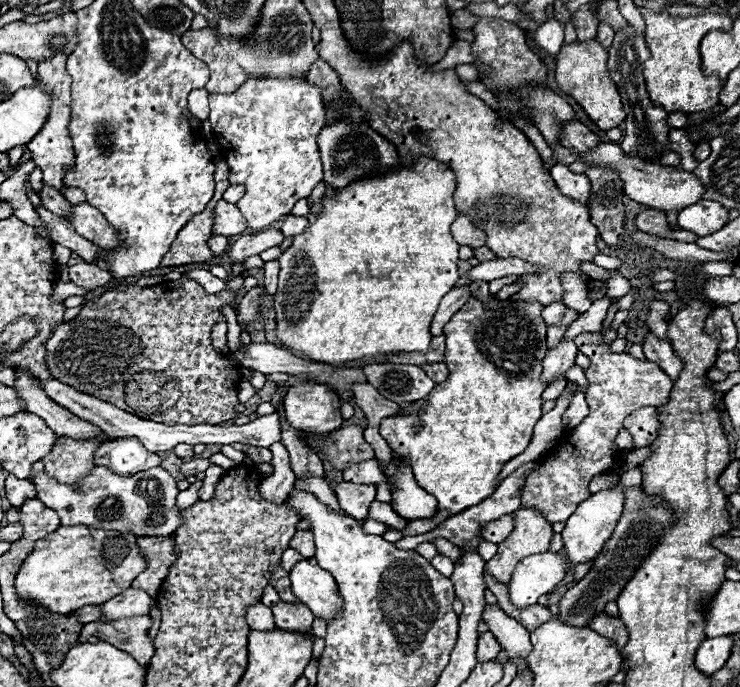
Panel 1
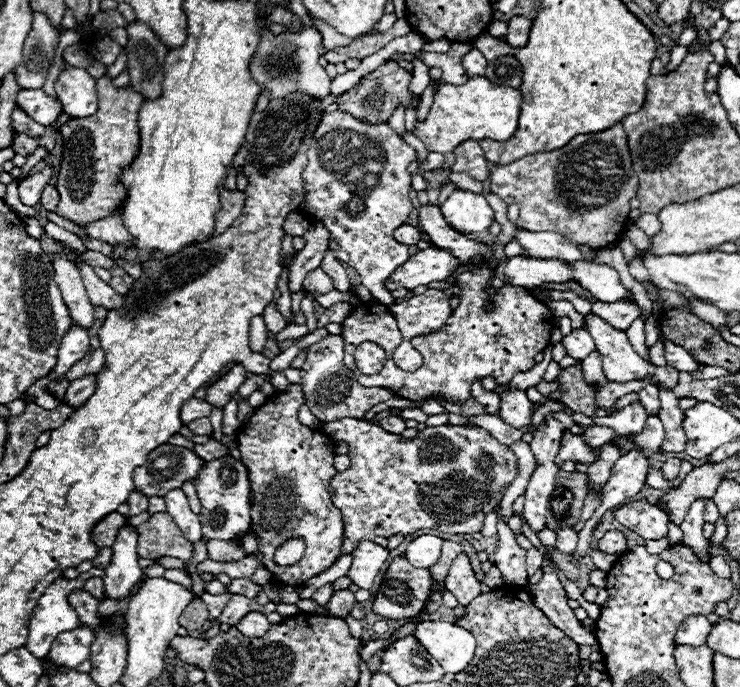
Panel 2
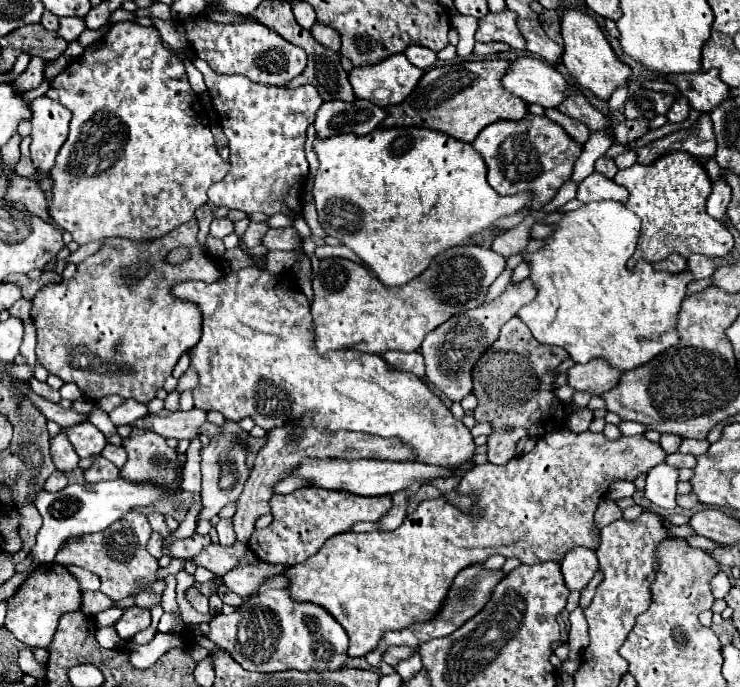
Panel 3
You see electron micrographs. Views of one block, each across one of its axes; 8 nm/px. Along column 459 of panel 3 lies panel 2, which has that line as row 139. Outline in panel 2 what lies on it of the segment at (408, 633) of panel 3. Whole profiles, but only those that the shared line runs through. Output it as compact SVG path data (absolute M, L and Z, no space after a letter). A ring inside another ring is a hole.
M616 124L604 132L576 136L564 148L530 154L504 166L496 164L490 170L490 190L496 196L500 196L500 200L504 200L506 204L518 204L518 228L528 232L552 230L560 232L562 236L568 236L568 240L572 240L574 244L604 248L616 244L622 238L630 214L630 198L634 198L638 192L638 176L632 168L626 130L622 124Z

